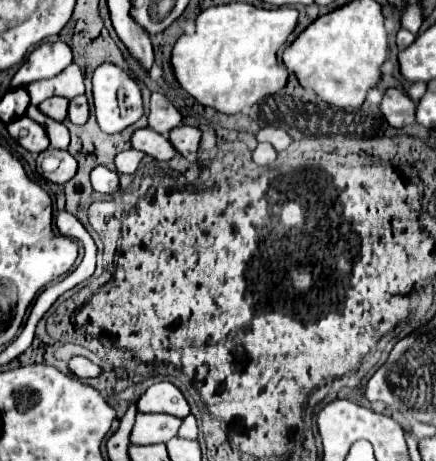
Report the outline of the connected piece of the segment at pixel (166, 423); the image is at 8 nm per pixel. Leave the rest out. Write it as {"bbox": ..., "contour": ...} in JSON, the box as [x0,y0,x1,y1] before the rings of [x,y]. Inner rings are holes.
{"bbox":[131,414,181,444],"contour":[[[137,414],[131,444],[161,444],[177,436],[181,418],[171,414]]]}

